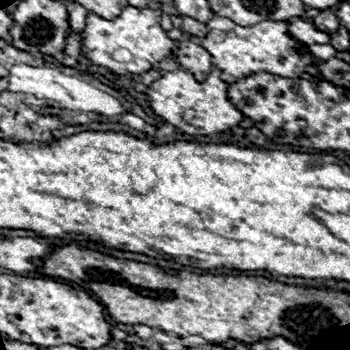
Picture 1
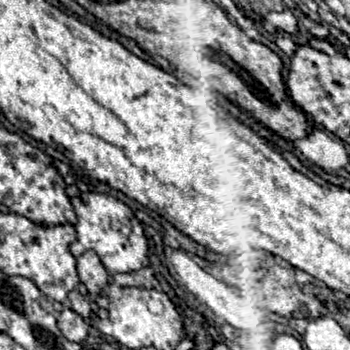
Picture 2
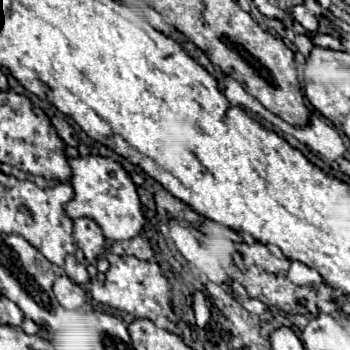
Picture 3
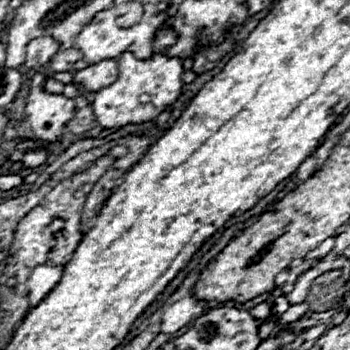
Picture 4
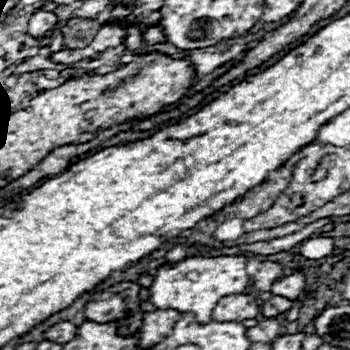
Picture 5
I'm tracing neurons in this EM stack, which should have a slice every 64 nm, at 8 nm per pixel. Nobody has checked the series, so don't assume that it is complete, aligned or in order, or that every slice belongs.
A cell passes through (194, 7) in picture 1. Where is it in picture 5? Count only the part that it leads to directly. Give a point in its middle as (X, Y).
(285, 349)

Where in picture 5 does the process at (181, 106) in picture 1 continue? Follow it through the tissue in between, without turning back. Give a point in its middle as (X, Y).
(197, 284)

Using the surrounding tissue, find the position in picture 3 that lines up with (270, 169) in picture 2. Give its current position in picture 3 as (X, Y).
(277, 160)

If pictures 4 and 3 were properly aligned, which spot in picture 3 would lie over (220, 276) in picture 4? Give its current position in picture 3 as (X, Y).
(276, 98)

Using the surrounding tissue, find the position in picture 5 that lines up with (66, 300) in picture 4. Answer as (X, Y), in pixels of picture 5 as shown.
(329, 101)

